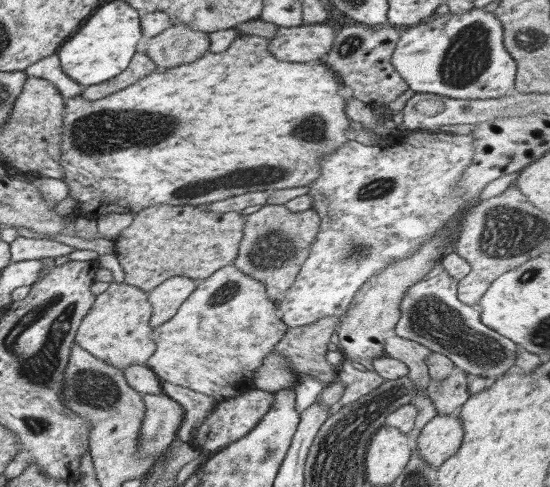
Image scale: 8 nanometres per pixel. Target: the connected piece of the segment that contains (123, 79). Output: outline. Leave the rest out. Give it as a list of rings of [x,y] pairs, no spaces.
[[[134,52],[129,64],[118,75],[105,82],[87,86],[81,96],[88,101],[106,97],[106,95],[128,87],[131,83],[136,83],[138,79],[146,77],[156,69],[157,65],[144,52]]]

